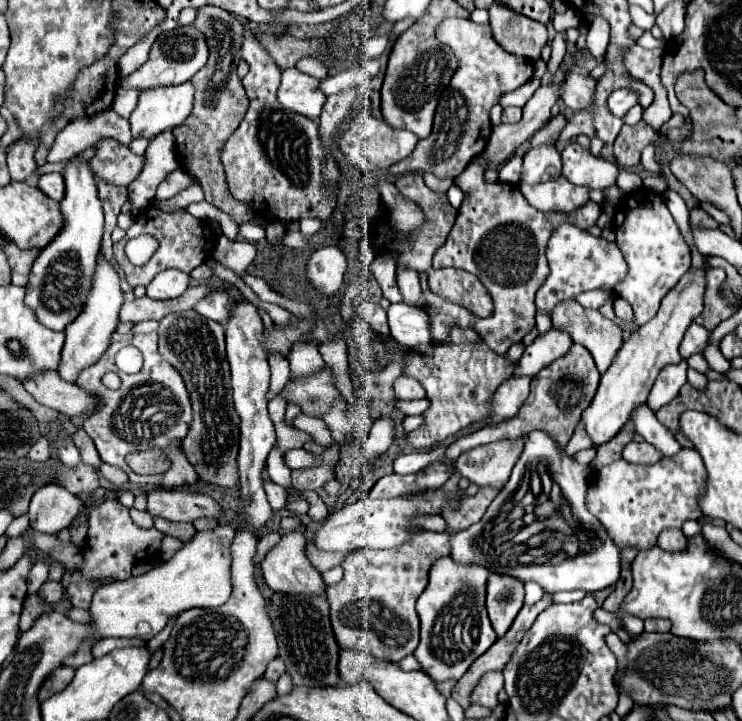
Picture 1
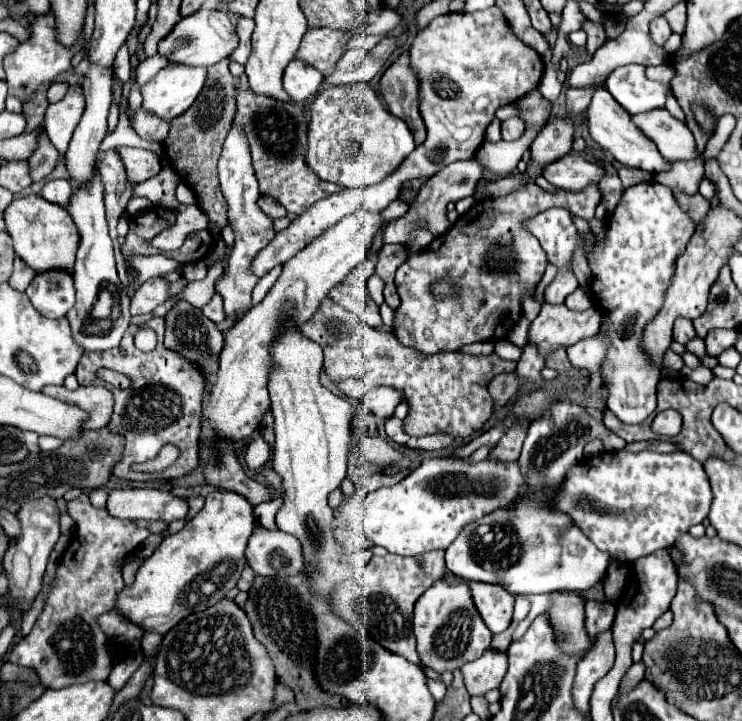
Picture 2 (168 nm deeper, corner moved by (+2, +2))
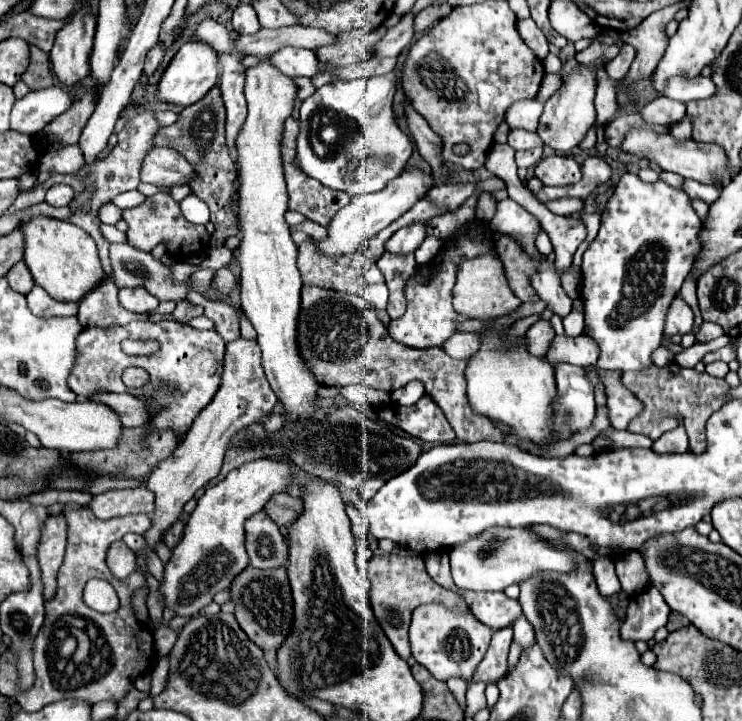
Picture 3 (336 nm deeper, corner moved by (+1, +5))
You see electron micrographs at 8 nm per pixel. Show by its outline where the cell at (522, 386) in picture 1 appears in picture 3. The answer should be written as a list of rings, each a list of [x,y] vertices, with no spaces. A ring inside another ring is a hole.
[[[539,320],[527,330],[527,348],[533,356],[545,356],[553,340],[553,326],[549,320]]]

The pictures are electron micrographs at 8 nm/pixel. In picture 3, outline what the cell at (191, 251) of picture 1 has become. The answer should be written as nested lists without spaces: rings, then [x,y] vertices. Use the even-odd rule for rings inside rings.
[[[157,192],[155,196],[145,198],[143,204],[123,210],[123,220],[129,224],[129,230],[127,230],[129,244],[139,250],[151,252],[159,242],[163,242],[163,244],[167,244],[169,254],[177,256],[177,260],[189,260],[191,256],[199,256],[199,254],[207,252],[205,226],[195,226],[195,224],[187,222],[179,210],[179,204],[167,192]]]

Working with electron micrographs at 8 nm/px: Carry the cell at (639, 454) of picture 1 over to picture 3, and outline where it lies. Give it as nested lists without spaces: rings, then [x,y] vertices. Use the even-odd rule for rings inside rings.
[[[679,426],[679,428],[671,430],[671,432],[665,432],[659,440],[655,440],[653,450],[659,452],[659,454],[665,454],[665,452],[687,452],[689,450],[689,442],[687,442],[685,428]]]

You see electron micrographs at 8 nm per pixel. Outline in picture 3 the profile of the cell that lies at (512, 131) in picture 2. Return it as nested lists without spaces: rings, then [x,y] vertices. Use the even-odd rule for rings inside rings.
[[[511,130],[509,132],[509,146],[515,150],[531,150],[531,148],[539,148],[543,146],[541,138],[533,132],[525,132],[525,130]]]

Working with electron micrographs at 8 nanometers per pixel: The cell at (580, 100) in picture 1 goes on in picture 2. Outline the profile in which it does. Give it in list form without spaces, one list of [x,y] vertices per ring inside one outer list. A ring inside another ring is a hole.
[[[604,87],[594,89],[592,101],[586,109],[586,121],[588,121],[590,137],[602,149],[610,151],[622,165],[644,169],[650,173],[660,173],[670,167],[670,161],[664,161],[664,157],[660,155],[656,145],[652,145],[652,141],[648,141],[648,137],[644,137],[644,133],[640,133],[640,129],[636,129],[636,125],[630,121],[630,115],[612,99],[612,95]]]

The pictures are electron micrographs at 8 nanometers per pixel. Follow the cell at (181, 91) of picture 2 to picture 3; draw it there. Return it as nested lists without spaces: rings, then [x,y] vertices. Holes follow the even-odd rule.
[[[185,42],[159,80],[159,86],[157,86],[159,100],[181,104],[181,106],[191,106],[197,100],[201,100],[217,84],[217,76],[219,76],[217,52],[211,46],[205,46],[203,42]]]

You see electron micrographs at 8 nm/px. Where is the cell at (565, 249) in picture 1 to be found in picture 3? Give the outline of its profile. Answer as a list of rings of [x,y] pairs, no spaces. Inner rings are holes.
[[[511,198],[501,200],[497,204],[497,214],[489,222],[489,226],[491,226],[493,232],[505,232],[505,234],[521,236],[523,250],[534,258],[541,257],[535,246],[539,222],[533,214],[529,214],[515,200],[511,200]]]

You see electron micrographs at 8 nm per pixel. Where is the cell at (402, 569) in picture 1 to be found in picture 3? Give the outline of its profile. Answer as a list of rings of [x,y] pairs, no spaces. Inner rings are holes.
[[[385,554],[385,556],[373,556],[369,562],[371,570],[369,570],[369,582],[371,582],[371,604],[375,610],[375,616],[381,624],[381,628],[385,630],[387,638],[391,640],[395,652],[401,658],[411,656],[411,648],[409,648],[409,622],[411,622],[411,612],[421,606],[421,604],[443,604],[449,610],[461,610],[461,612],[469,612],[469,608],[465,606],[465,600],[461,598],[461,594],[451,592],[441,588],[439,584],[435,584],[429,574],[425,572],[425,564],[423,560],[417,558],[403,558],[397,554]]]

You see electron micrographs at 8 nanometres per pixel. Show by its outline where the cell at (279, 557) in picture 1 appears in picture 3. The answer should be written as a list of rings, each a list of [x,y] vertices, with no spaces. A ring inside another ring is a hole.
[[[265,510],[245,522],[245,548],[253,568],[279,568],[287,562],[285,540]]]

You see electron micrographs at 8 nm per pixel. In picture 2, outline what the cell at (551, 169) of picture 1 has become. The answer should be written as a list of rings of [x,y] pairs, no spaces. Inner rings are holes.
[[[554,119],[530,145],[530,161],[538,167],[546,167],[548,163],[564,157],[572,151],[572,135],[574,127],[570,119]]]

